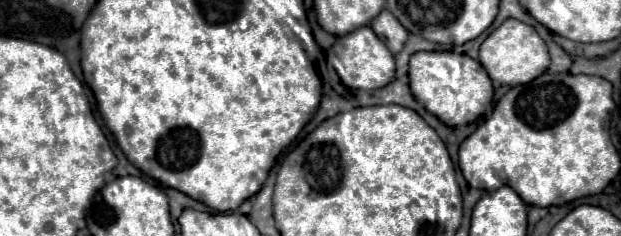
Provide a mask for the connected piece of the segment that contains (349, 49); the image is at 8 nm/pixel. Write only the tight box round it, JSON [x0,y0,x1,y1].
[327,26,395,90]

